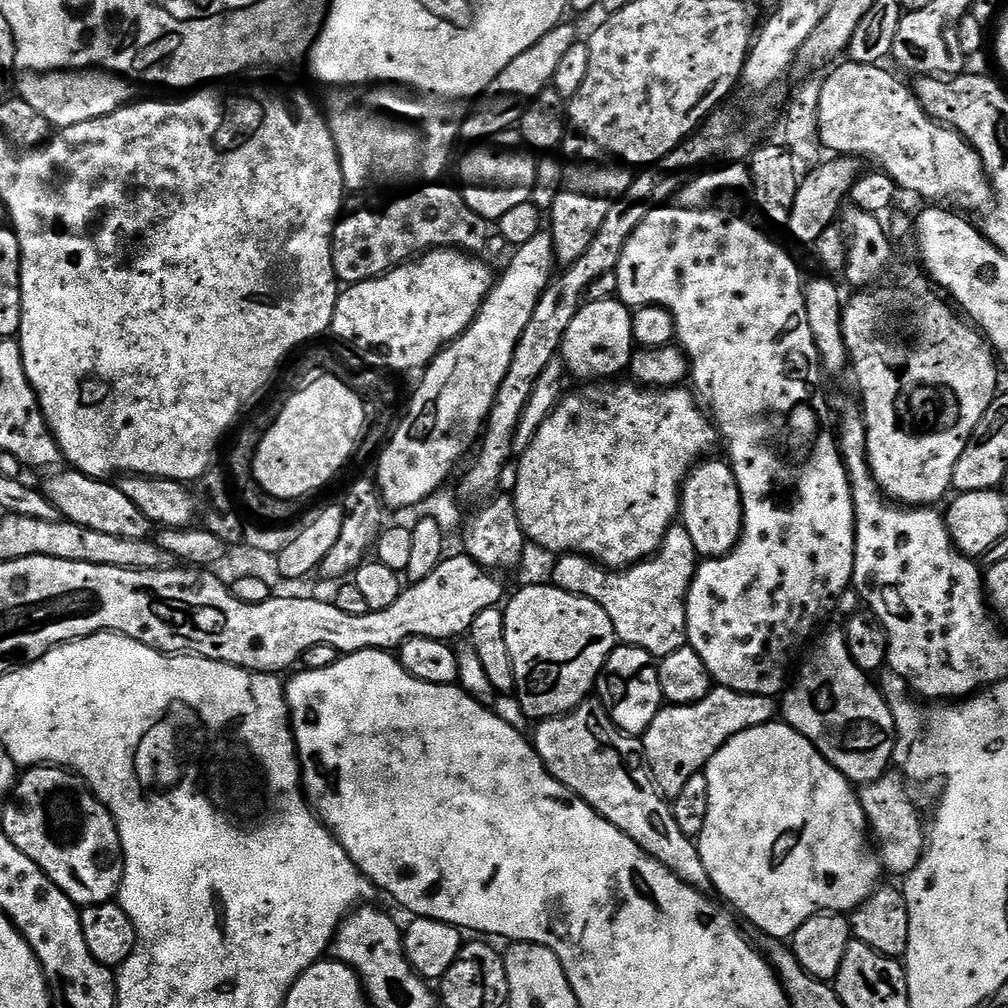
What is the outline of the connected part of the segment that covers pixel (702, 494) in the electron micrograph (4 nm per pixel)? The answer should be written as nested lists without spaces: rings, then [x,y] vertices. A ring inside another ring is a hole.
[[[712,459],[695,465],[680,490],[678,520],[684,525],[686,534],[690,534],[696,555],[700,558],[725,556],[727,552],[732,552],[740,540],[744,525],[742,494],[738,490],[732,466],[723,459]]]

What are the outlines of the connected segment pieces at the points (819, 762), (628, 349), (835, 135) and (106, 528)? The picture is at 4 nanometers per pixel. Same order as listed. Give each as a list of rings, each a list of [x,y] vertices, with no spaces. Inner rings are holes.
[[[773,722],[754,726],[750,730],[742,730],[742,734],[734,734],[734,738],[727,740],[716,751],[703,774],[706,783],[710,786],[710,806],[706,810],[706,826],[702,826],[702,834],[696,840],[702,866],[706,866],[706,874],[710,878],[715,895],[729,909],[737,908],[758,931],[764,932],[760,934],[774,940],[787,941],[810,918],[821,914],[851,914],[858,906],[865,904],[870,894],[876,891],[881,883],[882,865],[878,859],[877,849],[870,839],[868,819],[860,805],[857,789],[852,781],[845,778],[808,739],[798,734],[798,730],[783,722]]]
[[[620,299],[594,302],[588,300],[581,304],[578,314],[574,314],[574,322],[570,322],[570,330],[566,330],[566,338],[560,347],[560,356],[564,367],[580,379],[580,382],[604,382],[616,378],[628,367],[634,351],[632,339],[632,312]]]
[[[837,63],[835,65],[837,68],[829,74],[828,80],[825,79],[822,83],[822,96],[820,98],[820,132],[818,140],[827,151],[829,148],[829,150],[832,151],[830,153],[839,154],[841,157],[851,156],[865,158],[864,156],[869,156],[870,159],[876,160],[875,167],[879,169],[879,171],[884,172],[891,180],[896,181],[897,189],[904,191],[905,188],[906,191],[913,192],[914,195],[921,196],[922,199],[928,200],[924,202],[948,202],[944,200],[953,200],[953,202],[957,204],[953,204],[957,209],[963,210],[968,214],[973,214],[972,212],[978,211],[979,208],[985,207],[984,209],[987,209],[989,205],[993,203],[992,184],[988,180],[988,175],[984,173],[984,167],[980,162],[980,156],[956,133],[956,131],[953,130],[953,128],[946,128],[943,124],[936,123],[931,116],[928,116],[924,107],[916,100],[915,91],[913,91],[909,85],[907,88],[898,77],[891,76],[891,74],[884,69],[886,67],[880,64],[845,63],[846,64]]]
[[[75,470],[60,471],[53,471],[49,475],[53,476],[42,484],[42,491],[63,519],[90,530],[98,530],[98,534],[114,534],[114,538],[146,540],[153,535],[154,526],[146,514],[142,514],[142,510],[138,510],[138,506],[134,506],[134,502],[130,502],[130,498],[126,498],[115,483],[107,479],[95,480]]]

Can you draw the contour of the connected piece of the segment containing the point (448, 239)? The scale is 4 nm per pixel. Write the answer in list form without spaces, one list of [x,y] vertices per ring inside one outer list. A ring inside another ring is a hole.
[[[444,183],[425,184],[393,200],[353,199],[356,201],[343,209],[332,235],[332,261],[337,281],[347,286],[373,280],[437,248],[480,254],[488,244],[489,221],[470,210],[459,187],[451,188]]]

